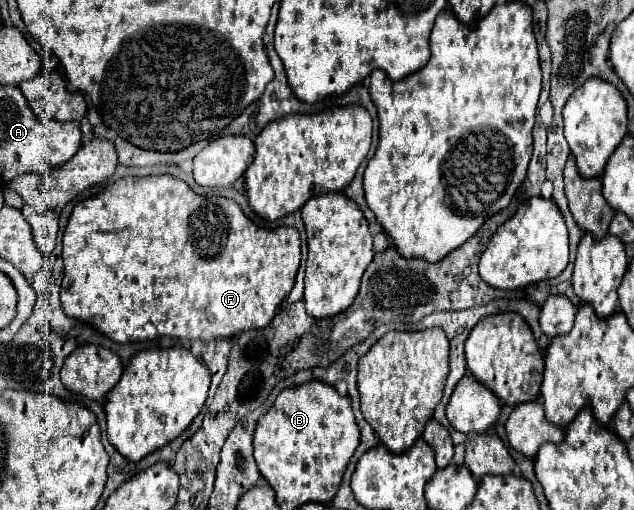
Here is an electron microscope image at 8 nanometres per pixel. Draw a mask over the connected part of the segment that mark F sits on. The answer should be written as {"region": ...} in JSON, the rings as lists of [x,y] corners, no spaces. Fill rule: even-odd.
{"region":[[[171,175],[123,177],[123,179],[117,179],[113,185],[109,185],[97,197],[91,197],[75,205],[63,235],[63,261],[65,261],[65,277],[61,283],[61,307],[67,317],[93,325],[93,329],[97,329],[99,333],[103,333],[115,343],[135,343],[135,341],[155,339],[155,337],[173,337],[173,339],[185,339],[185,341],[199,339],[207,343],[211,339],[235,337],[243,331],[263,329],[265,325],[269,325],[269,321],[277,313],[277,307],[291,293],[295,285],[295,275],[301,263],[301,241],[299,241],[297,229],[293,227],[277,227],[273,231],[261,229],[245,217],[245,213],[235,201],[217,197],[217,195],[197,195],[191,191],[191,187],[185,181],[177,177],[171,177]]]}

